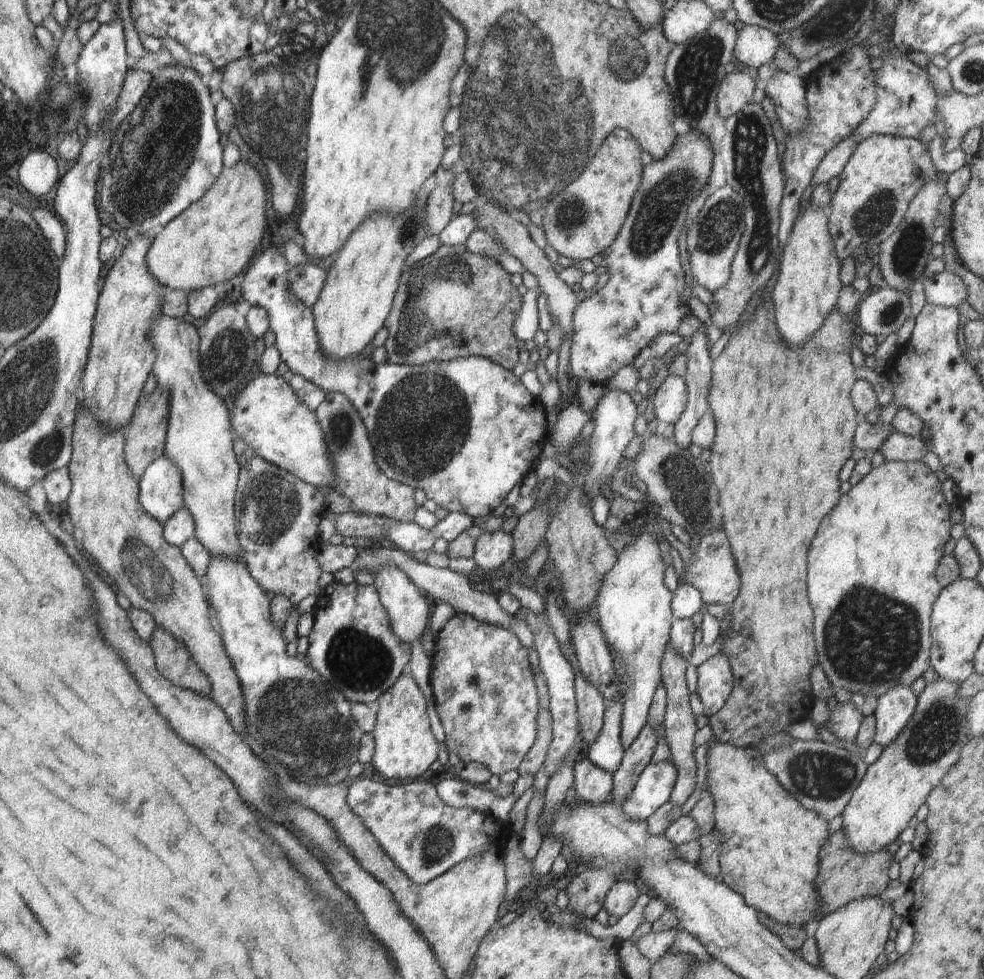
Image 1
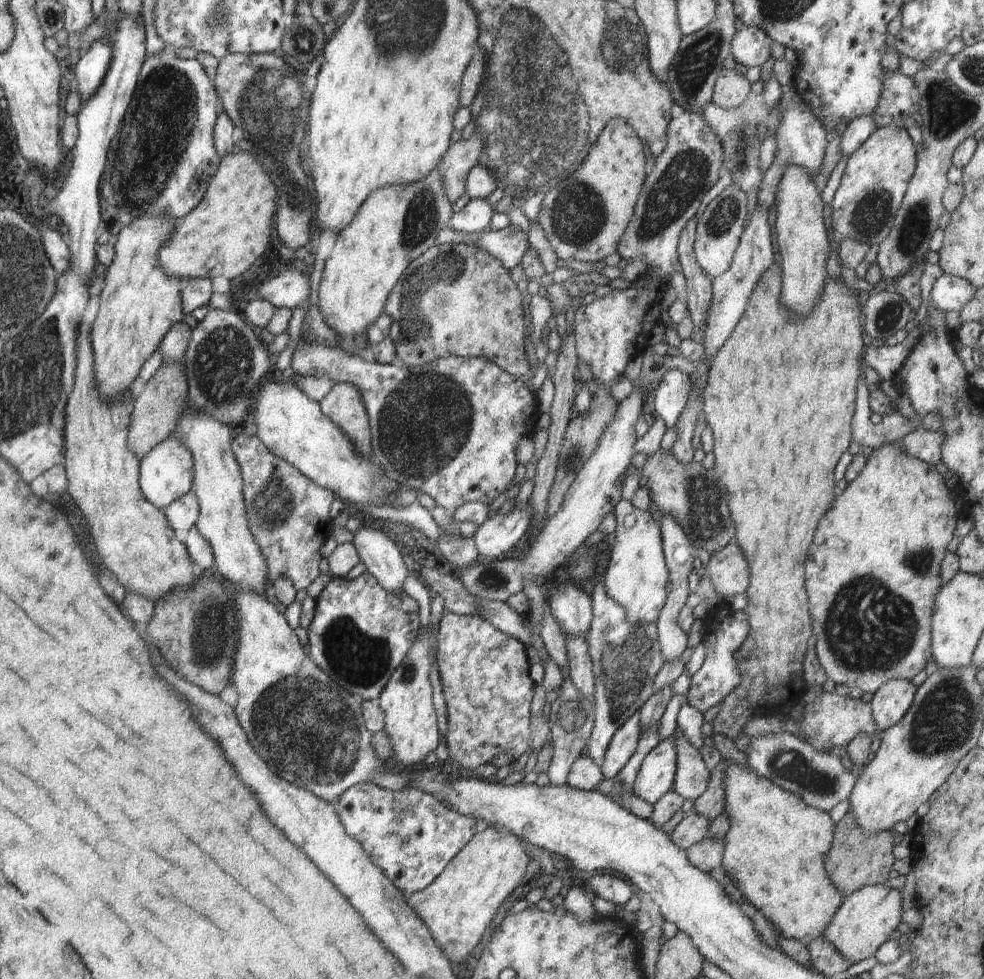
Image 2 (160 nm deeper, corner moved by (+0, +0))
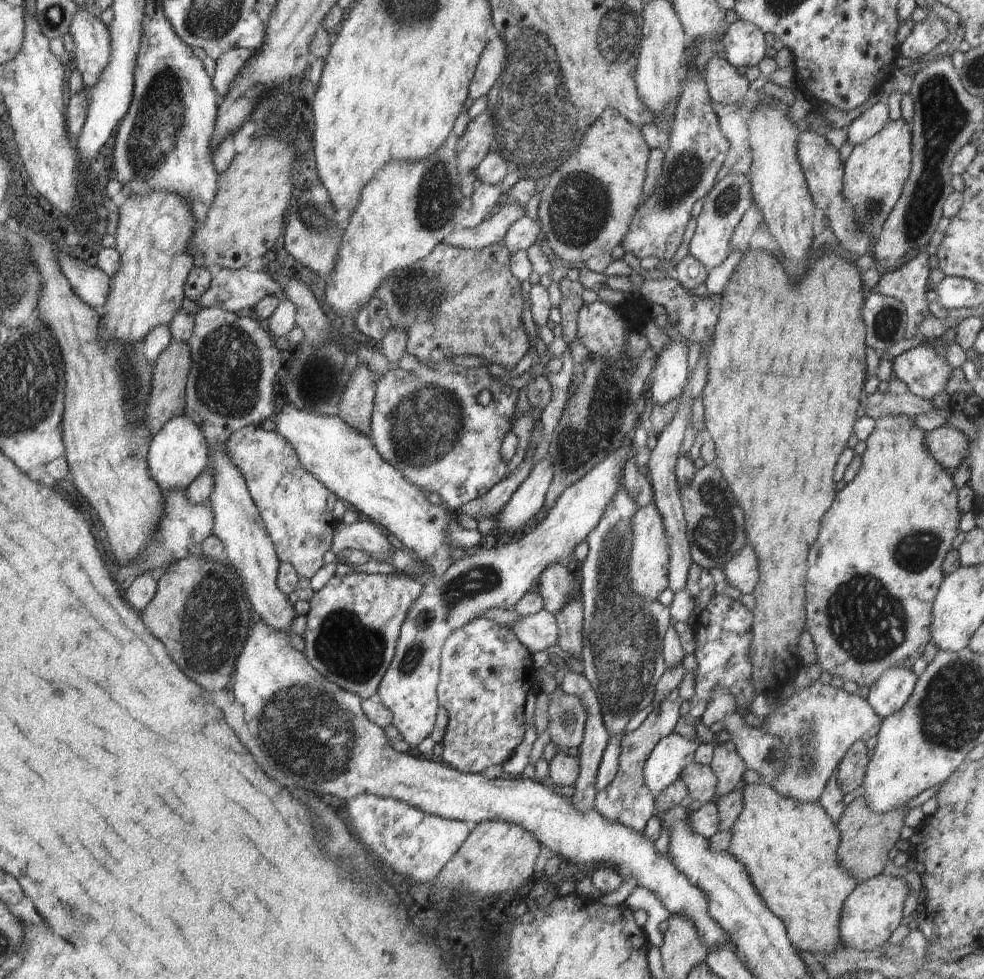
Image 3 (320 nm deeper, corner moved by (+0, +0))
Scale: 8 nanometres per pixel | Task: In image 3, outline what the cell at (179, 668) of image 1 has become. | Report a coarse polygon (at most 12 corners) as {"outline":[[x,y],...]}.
{"outline":[[174,561],[144,624],[206,690],[232,681],[252,605],[232,565]]}

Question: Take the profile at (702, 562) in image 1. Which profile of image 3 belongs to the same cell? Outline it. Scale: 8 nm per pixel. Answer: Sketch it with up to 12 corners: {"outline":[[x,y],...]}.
{"outline":[[748,544],[722,568],[726,582],[752,594],[758,560]]}

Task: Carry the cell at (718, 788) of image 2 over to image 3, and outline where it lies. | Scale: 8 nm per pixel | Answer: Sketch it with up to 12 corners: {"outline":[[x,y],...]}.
{"outline":[[734,743],[715,744],[709,766],[717,800],[744,780],[747,769]]}

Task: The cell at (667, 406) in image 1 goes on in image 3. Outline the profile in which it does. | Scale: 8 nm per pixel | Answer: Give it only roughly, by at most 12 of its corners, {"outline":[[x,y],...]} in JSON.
{"outline":[[672,340],[657,356],[650,388],[658,405],[683,393],[688,346]]}

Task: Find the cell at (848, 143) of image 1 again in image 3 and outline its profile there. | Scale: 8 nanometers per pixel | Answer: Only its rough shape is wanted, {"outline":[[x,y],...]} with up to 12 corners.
{"outline":[[877,102],[852,121],[848,142],[862,144],[888,121],[889,109]]}

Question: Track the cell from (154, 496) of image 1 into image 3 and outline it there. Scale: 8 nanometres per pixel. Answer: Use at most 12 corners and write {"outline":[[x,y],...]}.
{"outline":[[186,414],[152,437],[151,479],[186,490],[209,465],[202,429]]}

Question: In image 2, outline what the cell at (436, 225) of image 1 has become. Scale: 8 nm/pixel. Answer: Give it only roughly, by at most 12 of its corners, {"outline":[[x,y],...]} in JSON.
{"outline":[[474,133],[450,145],[438,166],[453,204],[479,155]]}

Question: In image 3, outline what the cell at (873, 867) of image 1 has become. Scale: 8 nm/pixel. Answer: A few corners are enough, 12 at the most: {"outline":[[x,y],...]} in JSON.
{"outline":[[859,793],[836,824],[837,859],[859,884],[881,875],[908,808]]}

